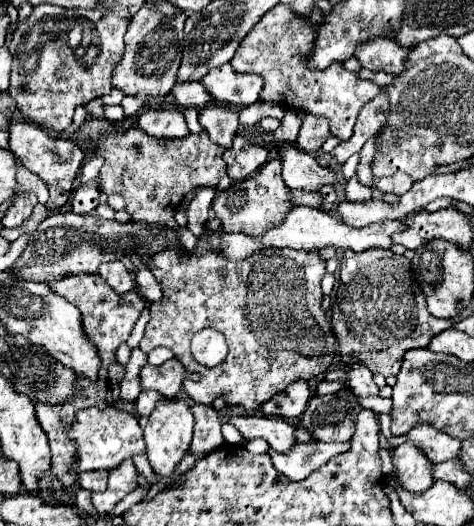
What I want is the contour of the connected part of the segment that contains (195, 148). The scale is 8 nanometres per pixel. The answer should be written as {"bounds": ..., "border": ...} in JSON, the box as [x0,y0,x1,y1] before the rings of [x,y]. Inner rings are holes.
{"bounds":[93,127,227,249],"border":[[[129,127],[125,131],[113,131],[105,133],[93,149],[93,155],[105,157],[105,163],[99,173],[99,189],[109,193],[119,193],[125,197],[125,211],[131,215],[131,221],[135,223],[147,223],[151,226],[159,226],[178,231],[181,236],[181,243],[187,249],[195,247],[195,236],[185,227],[177,225],[174,219],[174,212],[179,203],[192,189],[198,186],[216,187],[220,179],[227,175],[227,163],[223,160],[223,147],[213,143],[207,135],[207,131],[201,131],[197,135],[187,135],[183,139],[155,139],[141,131],[141,127]]]}

